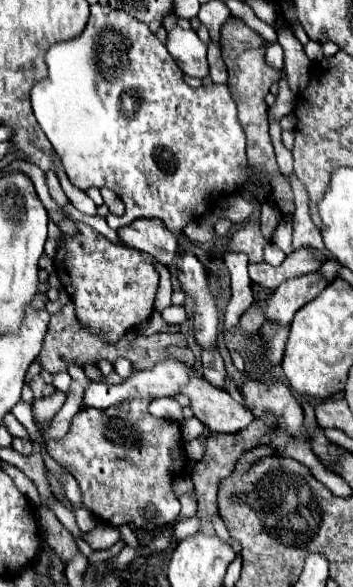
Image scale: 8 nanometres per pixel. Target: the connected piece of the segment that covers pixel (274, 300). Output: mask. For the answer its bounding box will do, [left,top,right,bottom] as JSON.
[257,269,329,323]

